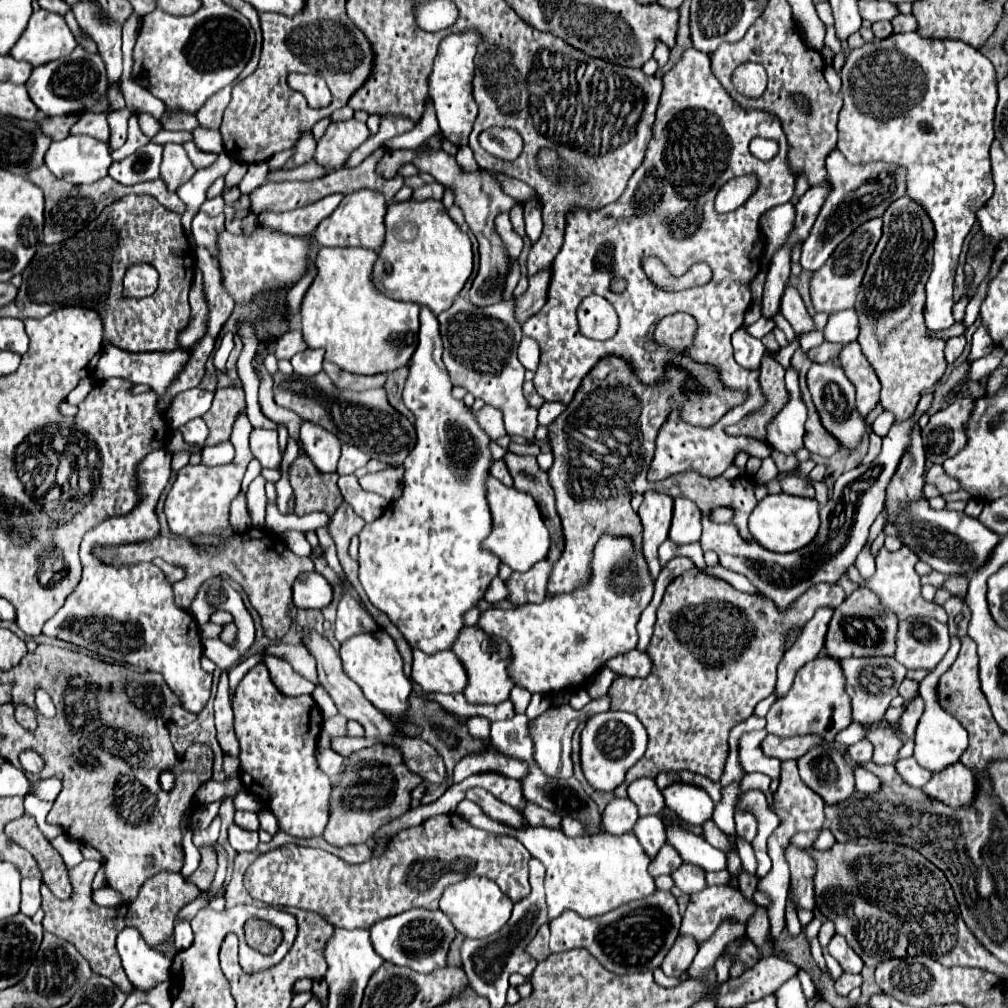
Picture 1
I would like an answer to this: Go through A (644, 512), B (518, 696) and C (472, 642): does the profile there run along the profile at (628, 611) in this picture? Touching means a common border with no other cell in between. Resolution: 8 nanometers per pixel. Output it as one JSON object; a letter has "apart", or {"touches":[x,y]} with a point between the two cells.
{"A":{"touches":[647,564]},"B":{"touches":[524,688]},"C":{"touches":[509,647]}}

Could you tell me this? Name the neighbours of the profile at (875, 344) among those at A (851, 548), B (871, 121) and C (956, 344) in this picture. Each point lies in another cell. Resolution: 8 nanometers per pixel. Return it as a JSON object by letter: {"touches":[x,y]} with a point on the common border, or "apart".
{"A":{"touches":[915,406]},"B":{"touches":[932,256]},"C":{"touches":[943,353]}}

